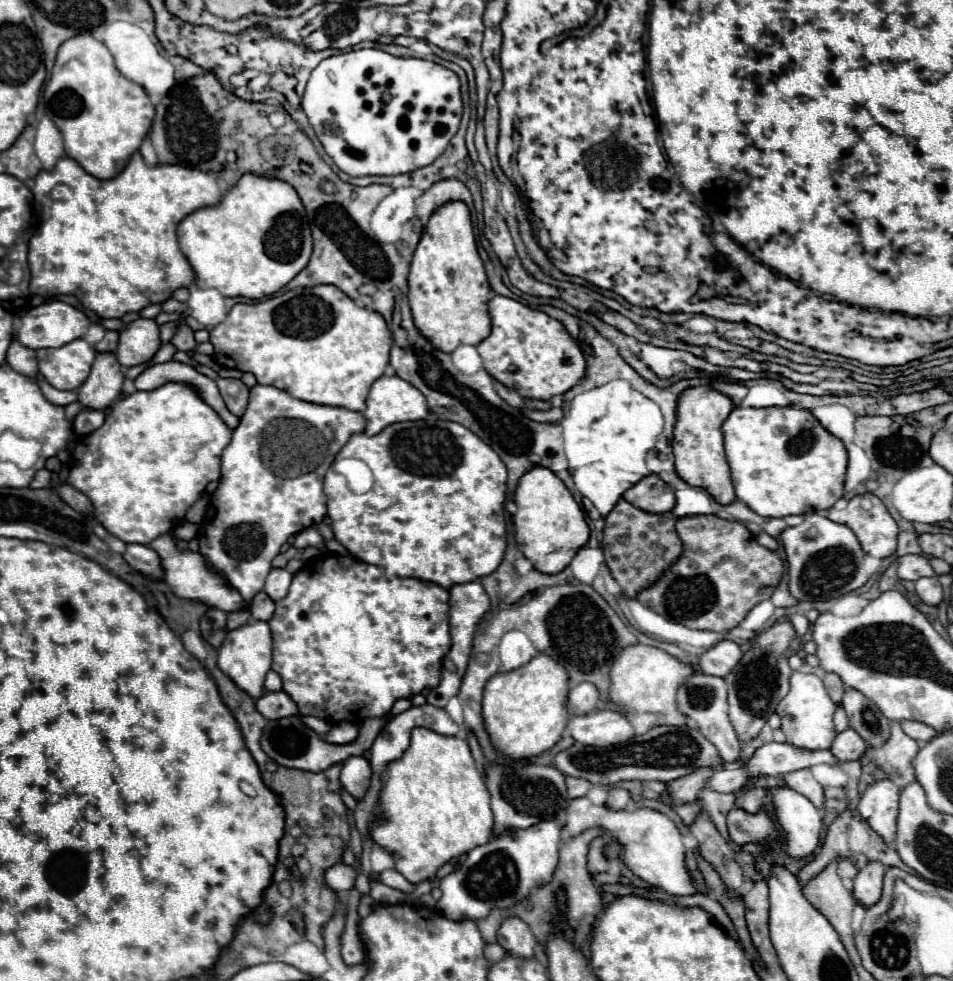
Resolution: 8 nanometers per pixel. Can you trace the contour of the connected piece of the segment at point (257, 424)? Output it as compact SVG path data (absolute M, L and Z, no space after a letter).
M256 384L250 390L248 408L220 456L222 478L210 496L210 506L198 532L206 566L228 580L246 602L262 590L272 570L270 562L280 552L280 546L290 536L322 522L326 496L322 492L322 474L318 472L326 472L348 438L364 432L364 426L362 412L304 402L276 386Z

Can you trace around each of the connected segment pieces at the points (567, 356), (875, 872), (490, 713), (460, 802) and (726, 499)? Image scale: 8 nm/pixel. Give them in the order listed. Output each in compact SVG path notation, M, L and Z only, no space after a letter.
M496 294L490 300L490 318L492 318L492 332L478 344L478 352L484 360L484 370L498 382L502 382L508 388L514 388L520 396L526 398L538 398L538 400L550 400L556 394L564 394L570 390L580 378L584 376L586 362L582 356L582 350L578 348L576 340L568 334L562 322L550 318L548 314L540 310L532 310L512 298Z
M876 860L868 862L864 868L858 870L858 874L854 878L854 898L860 904L872 906L880 900L884 872L886 872L886 866Z
M536 654L524 666L494 674L484 688L484 722L492 744L508 758L522 760L550 750L568 724L568 672L548 654Z
M416 726L410 748L388 768L374 818L372 840L394 854L396 870L410 884L428 880L450 858L488 842L494 818L488 790L468 742L460 736L442 736Z
M712 386L686 388L678 396L676 406L676 426L672 440L676 456L676 472L690 486L708 490L720 504L730 504L736 500L734 486L730 480L730 468L724 456L724 436L722 436L722 424L732 410L734 410L732 400L726 394L714 390Z

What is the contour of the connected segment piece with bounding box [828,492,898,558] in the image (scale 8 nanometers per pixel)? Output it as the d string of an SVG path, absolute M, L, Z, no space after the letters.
M866 492L866 494L858 494L854 498L848 500L848 506L842 508L842 510L836 510L836 508L830 508L828 510L828 518L834 520L834 522L840 522L840 524L846 524L858 538L860 538L860 544L862 544L862 550L870 556L876 556L876 558L886 558L886 556L892 556L896 552L896 536L898 536L898 526L894 522L894 518L890 516L890 512L886 510L884 502Z

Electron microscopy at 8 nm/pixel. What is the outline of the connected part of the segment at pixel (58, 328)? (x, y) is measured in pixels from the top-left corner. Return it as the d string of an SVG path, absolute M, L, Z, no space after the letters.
M54 300L28 310L20 322L16 340L32 350L58 348L76 338L84 338L88 326L90 318L82 310Z

